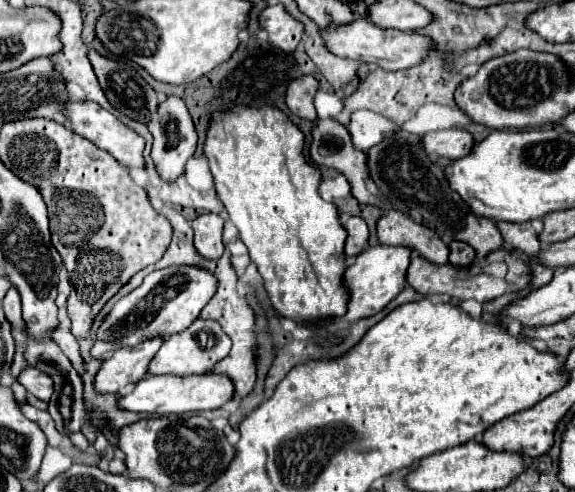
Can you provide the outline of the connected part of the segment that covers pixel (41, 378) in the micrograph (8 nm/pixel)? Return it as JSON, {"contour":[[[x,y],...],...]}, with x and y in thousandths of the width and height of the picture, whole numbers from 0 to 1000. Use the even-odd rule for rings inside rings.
{"contour":[[[49,744],[35,764],[31,764],[31,776],[52,797],[59,801],[63,809],[70,813],[80,813],[90,805],[90,768],[83,768],[83,760]]]}

